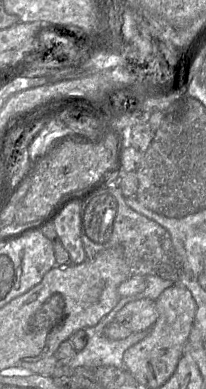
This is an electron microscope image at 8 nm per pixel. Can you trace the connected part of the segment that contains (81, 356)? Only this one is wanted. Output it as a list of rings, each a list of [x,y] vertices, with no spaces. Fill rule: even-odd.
[[[120,297],[116,307],[97,325],[85,329],[88,336],[87,344],[83,350],[76,352],[69,362],[70,369],[97,368],[100,366],[124,367],[123,355],[125,351],[142,340],[149,330],[132,333],[124,339],[110,340],[104,335],[104,329],[109,323],[115,321],[117,313],[132,299],[134,297]]]

